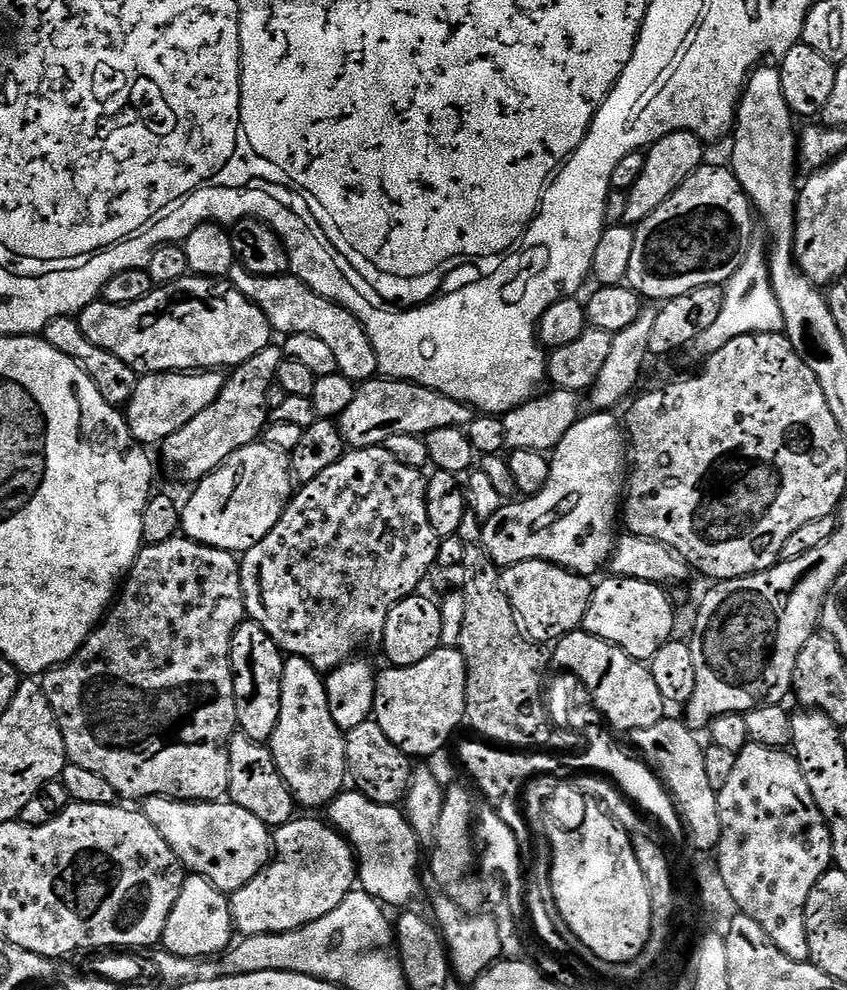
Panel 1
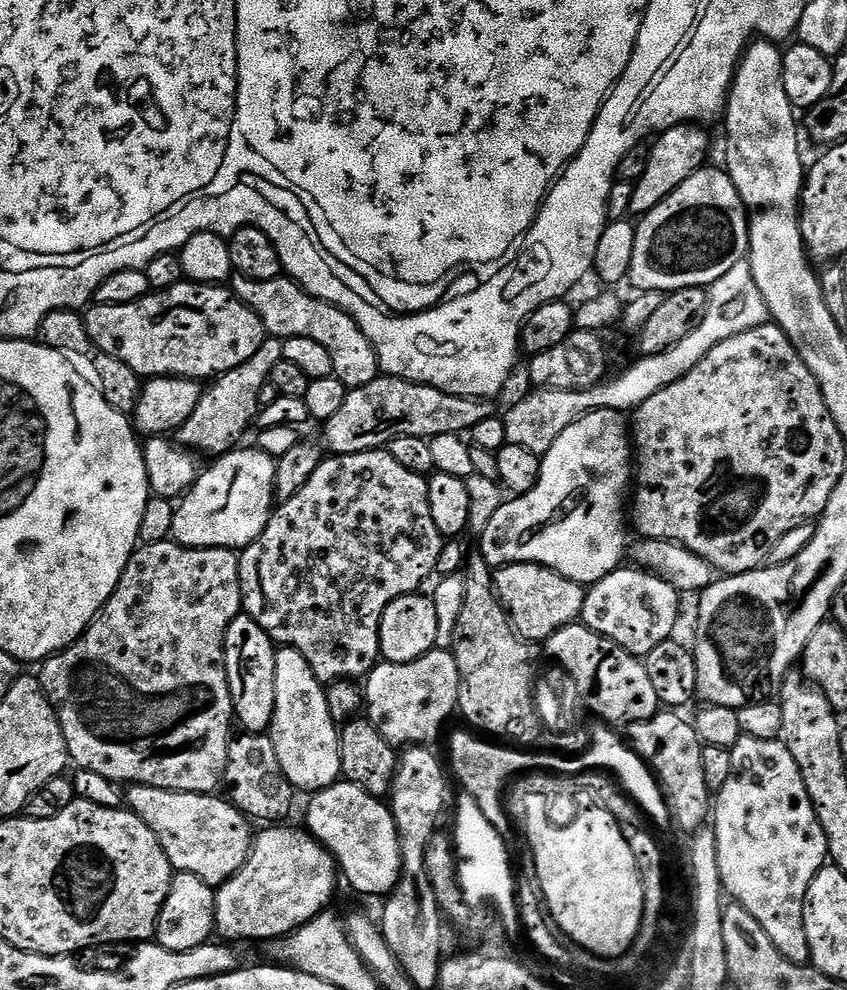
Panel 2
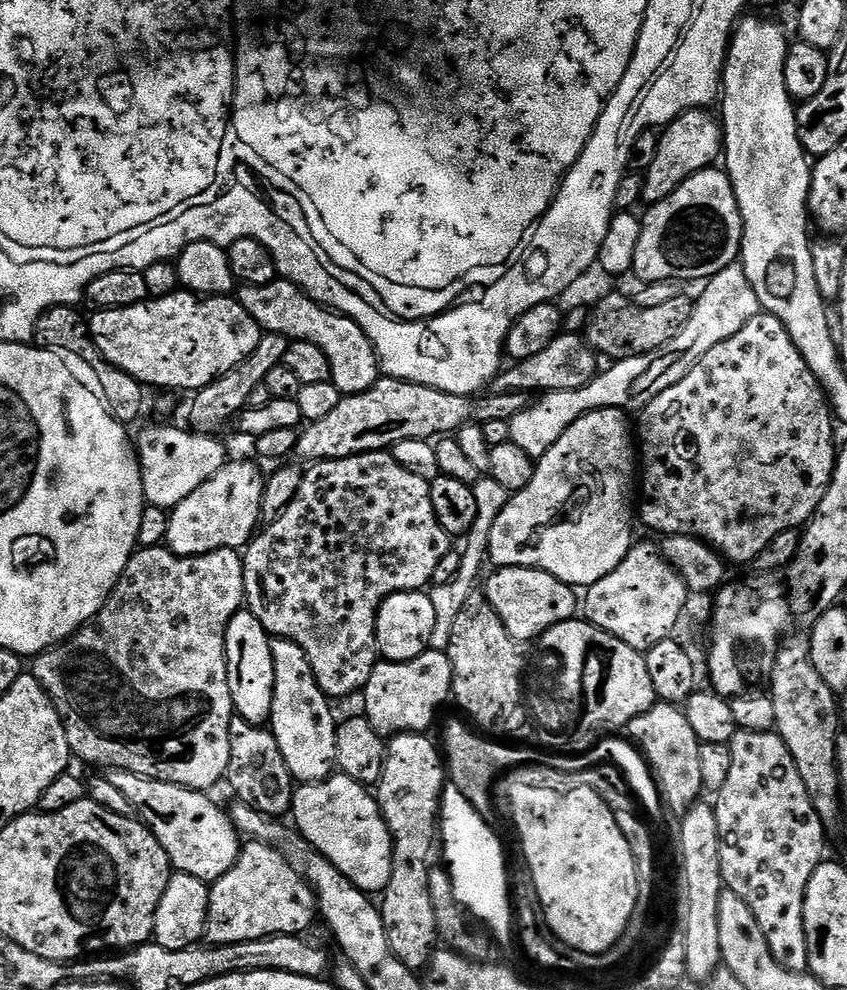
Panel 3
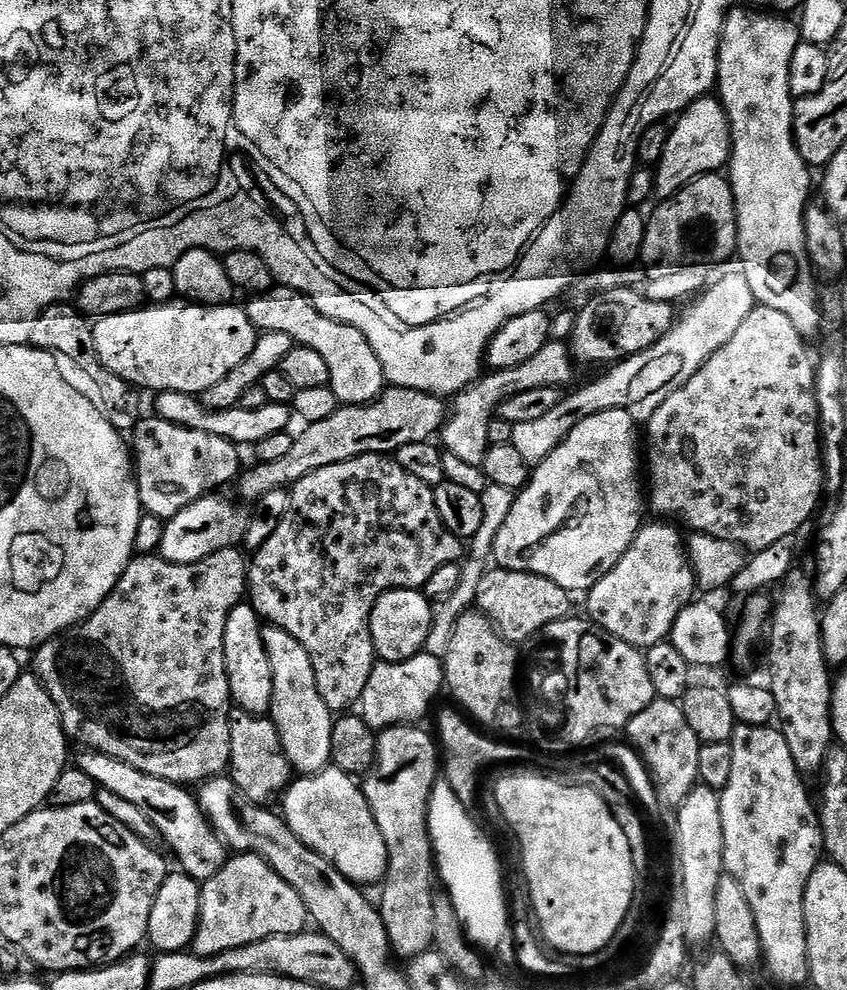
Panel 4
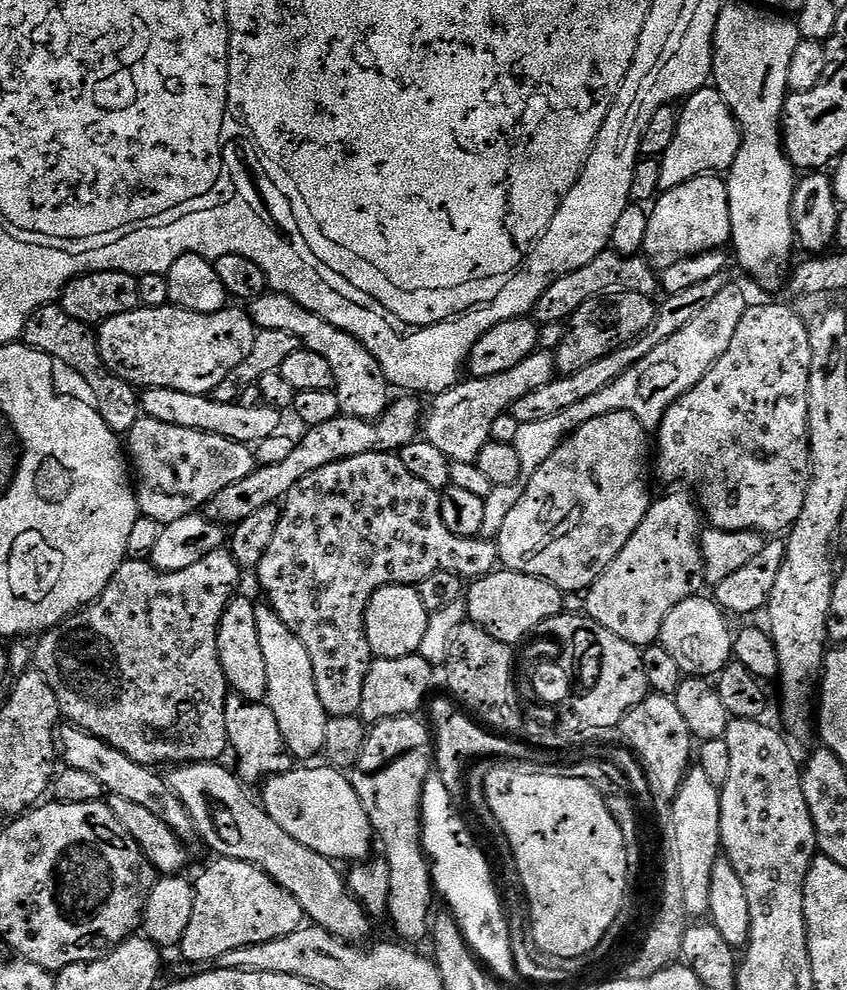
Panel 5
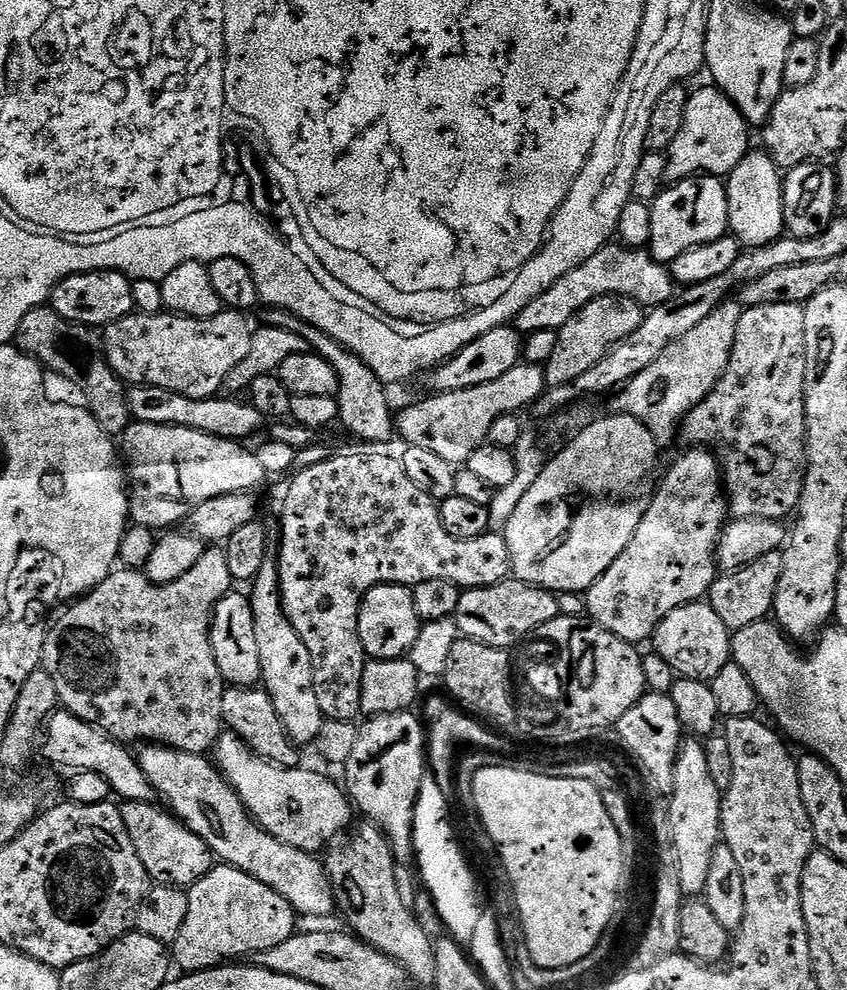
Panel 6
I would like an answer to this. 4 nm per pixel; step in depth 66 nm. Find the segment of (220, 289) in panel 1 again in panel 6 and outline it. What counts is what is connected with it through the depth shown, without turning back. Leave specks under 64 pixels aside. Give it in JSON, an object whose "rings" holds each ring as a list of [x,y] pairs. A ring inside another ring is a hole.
{"rings":[[[225,310],[205,320],[175,314],[124,316],[103,329],[104,358],[129,385],[162,386],[205,400],[223,389],[230,370],[250,354],[254,328],[244,316],[240,310]]]}

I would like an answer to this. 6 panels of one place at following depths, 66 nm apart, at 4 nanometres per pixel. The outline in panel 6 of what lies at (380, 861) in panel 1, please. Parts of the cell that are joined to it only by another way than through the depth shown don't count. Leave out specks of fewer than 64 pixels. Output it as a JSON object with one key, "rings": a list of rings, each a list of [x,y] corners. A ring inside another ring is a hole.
{"rings":[[[231,730],[220,733],[210,756],[242,798],[249,816],[274,834],[274,838],[301,848],[303,852],[316,854],[319,848],[327,849],[352,820],[353,805],[339,783],[327,780],[320,772],[307,772],[304,766],[281,766],[263,760]]]}

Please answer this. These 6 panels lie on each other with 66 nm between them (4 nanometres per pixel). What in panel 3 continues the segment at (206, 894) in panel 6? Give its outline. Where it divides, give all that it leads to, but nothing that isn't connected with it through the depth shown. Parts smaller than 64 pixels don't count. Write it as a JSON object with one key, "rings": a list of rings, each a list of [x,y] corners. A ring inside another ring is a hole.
{"rings":[[[252,840],[240,849],[238,862],[208,890],[209,945],[237,944],[267,936],[298,936],[318,920],[316,893],[281,849]]]}

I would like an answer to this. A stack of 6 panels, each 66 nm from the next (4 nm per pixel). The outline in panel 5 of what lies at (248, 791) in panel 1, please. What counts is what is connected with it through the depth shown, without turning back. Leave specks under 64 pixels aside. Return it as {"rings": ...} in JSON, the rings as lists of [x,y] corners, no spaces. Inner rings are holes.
{"rings":[[[235,694],[229,695],[226,702],[226,730],[231,755],[236,755],[235,771],[245,785],[259,785],[273,776],[292,771],[294,757],[286,746],[286,738],[282,736],[278,718],[274,718],[274,710],[270,710],[267,703],[245,700],[243,696]]]}

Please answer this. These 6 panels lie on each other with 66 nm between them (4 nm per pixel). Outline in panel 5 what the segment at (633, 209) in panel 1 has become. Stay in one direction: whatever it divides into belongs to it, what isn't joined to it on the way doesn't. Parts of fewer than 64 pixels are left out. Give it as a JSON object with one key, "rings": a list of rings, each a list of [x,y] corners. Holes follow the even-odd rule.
{"rings":[[[714,86],[699,88],[693,96],[683,101],[679,113],[674,142],[670,142],[663,156],[659,157],[662,170],[660,192],[669,192],[671,188],[682,186],[696,176],[727,173],[734,158],[738,158],[740,127],[730,106],[726,106],[726,98],[722,98],[717,88]]]}

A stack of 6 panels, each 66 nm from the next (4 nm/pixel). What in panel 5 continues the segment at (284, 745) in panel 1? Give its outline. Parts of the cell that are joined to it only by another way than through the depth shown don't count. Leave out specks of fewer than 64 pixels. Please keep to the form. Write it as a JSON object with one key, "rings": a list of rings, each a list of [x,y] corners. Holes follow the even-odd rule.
{"rings":[[[267,603],[256,604],[256,625],[258,642],[262,642],[262,658],[266,658],[267,706],[274,710],[274,718],[278,718],[278,726],[293,757],[300,762],[315,761],[312,759],[316,755],[319,757],[326,746],[326,726],[330,717],[314,686],[314,666],[310,666],[310,654],[306,646],[298,642],[290,626],[286,626],[286,622],[282,622],[282,618]]]}

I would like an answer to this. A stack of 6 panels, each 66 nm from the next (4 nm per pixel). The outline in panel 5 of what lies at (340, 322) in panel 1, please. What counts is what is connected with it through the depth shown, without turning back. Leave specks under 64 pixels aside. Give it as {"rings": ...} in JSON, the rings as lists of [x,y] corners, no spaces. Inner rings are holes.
{"rings":[[[269,290],[257,300],[251,301],[250,315],[257,329],[286,330],[297,336],[303,347],[310,349],[314,354],[322,354],[322,358],[330,362],[330,370],[334,370],[336,379],[334,391],[343,415],[376,420],[387,410],[390,403],[388,379],[374,354],[370,354],[370,350],[366,350],[360,340],[355,340],[348,332],[343,332],[338,326],[326,322],[318,314],[306,310],[306,306],[294,302],[294,298],[281,292]]]}

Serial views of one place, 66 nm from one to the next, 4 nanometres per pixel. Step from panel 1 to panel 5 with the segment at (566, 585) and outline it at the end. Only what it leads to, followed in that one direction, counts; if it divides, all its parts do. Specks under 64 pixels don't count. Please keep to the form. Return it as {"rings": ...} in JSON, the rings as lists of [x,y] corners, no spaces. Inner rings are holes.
{"rings":[[[497,570],[488,576],[481,576],[471,581],[466,588],[468,620],[486,630],[486,634],[498,638],[498,642],[513,646],[531,637],[534,626],[561,615],[565,611],[564,600],[565,593],[558,586],[530,574],[507,570]]]}

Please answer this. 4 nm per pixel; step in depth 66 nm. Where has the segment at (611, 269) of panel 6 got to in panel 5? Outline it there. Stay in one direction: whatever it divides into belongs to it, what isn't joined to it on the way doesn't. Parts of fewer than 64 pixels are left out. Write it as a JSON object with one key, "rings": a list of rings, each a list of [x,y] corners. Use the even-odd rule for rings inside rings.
{"rings":[[[606,251],[598,254],[590,266],[582,266],[562,278],[558,278],[538,298],[534,309],[534,319],[537,324],[549,324],[558,322],[564,324],[582,306],[582,302],[590,302],[590,298],[601,296],[603,292],[633,292],[634,294],[646,294],[655,297],[658,292],[658,272],[648,263],[643,255],[623,256],[614,251]]]}

